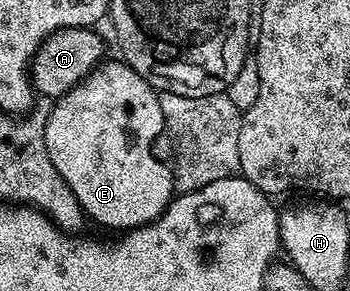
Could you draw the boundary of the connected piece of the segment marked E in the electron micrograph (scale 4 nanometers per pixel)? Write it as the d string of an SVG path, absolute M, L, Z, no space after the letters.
M116 59L117 61L110 60L102 62L92 71L88 79L82 81L76 88L71 88L65 96L59 97L53 103L56 105L53 106L52 113L48 116L48 121L46 119L43 121L42 127L44 129L44 141L46 142L46 154L50 154L50 162L54 162L54 170L58 170L58 174L62 174L62 178L70 186L74 198L78 198L80 209L83 210L85 217L89 221L97 220L104 228L131 230L140 228L144 224L149 224L151 220L158 219L166 210L166 206L170 203L174 195L172 169L154 151L156 139L160 137L160 133L164 130L164 119L162 118L162 108L157 89L152 89L148 85L151 83L145 77L139 76L130 65L121 62L119 59Z

